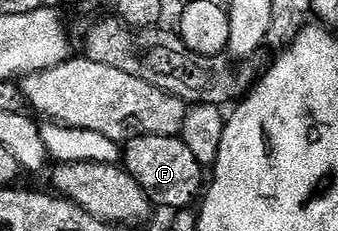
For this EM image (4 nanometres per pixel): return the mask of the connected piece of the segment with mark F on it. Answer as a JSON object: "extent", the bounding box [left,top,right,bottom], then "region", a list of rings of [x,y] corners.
{"extent":[124,135,204,212],"region":[[[141,135],[128,140],[124,144],[124,168],[139,183],[155,208],[170,207],[171,212],[193,208],[204,191],[202,163],[196,161],[188,145],[184,145],[182,138],[176,135]]]}

